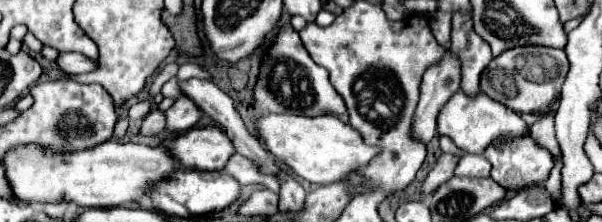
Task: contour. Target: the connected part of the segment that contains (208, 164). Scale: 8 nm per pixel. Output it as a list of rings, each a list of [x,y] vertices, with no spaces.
[[[219,126],[191,128],[163,146],[179,158],[185,170],[223,170],[235,154],[235,146]]]

